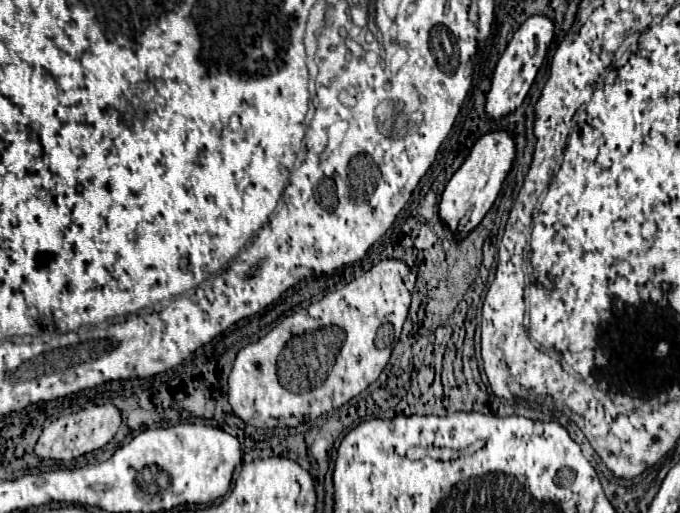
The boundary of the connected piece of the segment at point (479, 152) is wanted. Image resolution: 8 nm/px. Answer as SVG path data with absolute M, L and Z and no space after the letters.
M491 130L475 140L467 158L447 182L439 206L441 220L449 226L451 232L455 232L457 238L467 236L489 212L489 208L493 206L495 198L501 192L507 174L513 168L513 160L515 160L515 138L507 130Z

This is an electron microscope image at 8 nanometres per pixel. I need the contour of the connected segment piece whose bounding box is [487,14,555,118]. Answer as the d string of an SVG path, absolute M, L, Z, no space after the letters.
M533 14L529 16L513 34L513 38L509 40L505 52L501 54L497 68L493 72L493 80L491 80L491 90L487 94L487 116L491 118L501 118L509 112L513 112L517 106L521 106L521 102L525 100L537 70L541 68L545 54L549 50L549 44L553 40L553 22L547 16L541 14Z

